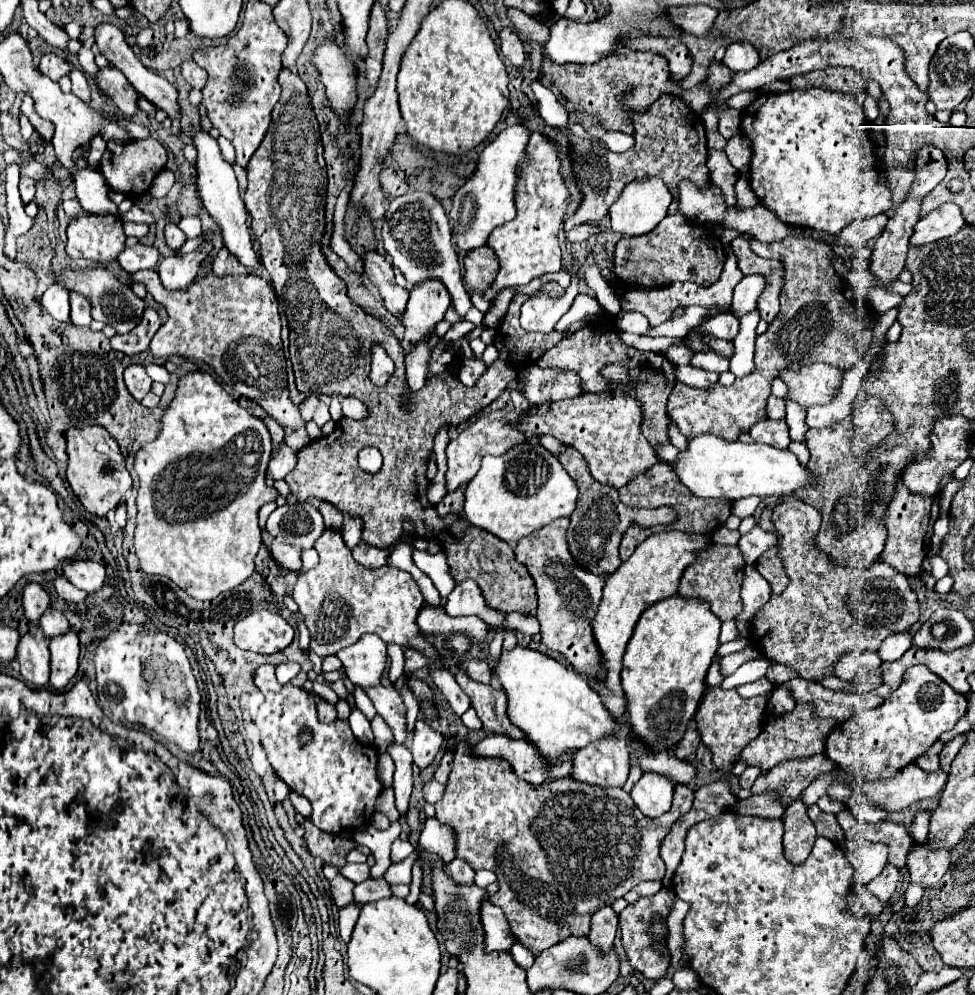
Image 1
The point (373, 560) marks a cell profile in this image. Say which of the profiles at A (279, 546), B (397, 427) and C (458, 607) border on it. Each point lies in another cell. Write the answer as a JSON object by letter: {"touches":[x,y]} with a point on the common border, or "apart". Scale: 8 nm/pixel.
{"A":"apart","B":{"touches":[374,545]},"C":"apart"}

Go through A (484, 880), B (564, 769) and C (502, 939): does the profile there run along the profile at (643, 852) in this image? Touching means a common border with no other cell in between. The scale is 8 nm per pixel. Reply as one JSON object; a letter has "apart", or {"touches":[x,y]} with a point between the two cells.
{"A":{"touches":[490,871]},"B":{"touches":[556,778]},"C":{"touches":[504,916]}}

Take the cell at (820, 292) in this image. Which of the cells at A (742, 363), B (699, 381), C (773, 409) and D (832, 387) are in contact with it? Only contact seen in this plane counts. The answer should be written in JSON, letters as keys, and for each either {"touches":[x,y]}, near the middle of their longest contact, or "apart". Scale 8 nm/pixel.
{"A":{"touches":[755,360]},"B":{"touches":[697,387]},"C":{"touches":[766,404]},"D":{"touches":[811,365]}}

